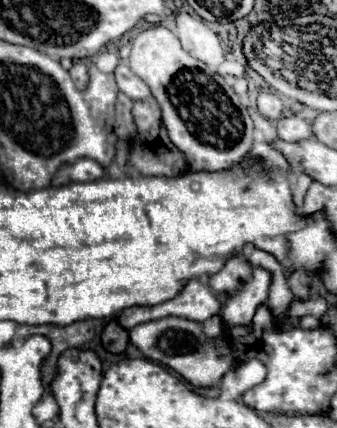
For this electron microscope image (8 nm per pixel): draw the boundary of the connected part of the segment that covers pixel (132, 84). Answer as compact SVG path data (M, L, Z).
M126 62L118 64L118 68L114 70L116 76L116 84L120 88L120 92L124 92L128 98L132 100L142 100L150 96L150 88L128 68Z

